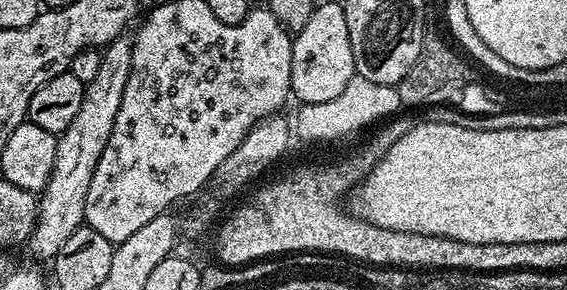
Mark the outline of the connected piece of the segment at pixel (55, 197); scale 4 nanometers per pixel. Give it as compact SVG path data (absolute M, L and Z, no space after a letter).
M122 36L105 46L101 52L98 72L85 86L82 106L70 127L57 138L54 169L47 181L47 187L40 195L41 210L45 210L50 216L41 216L37 220L35 231L26 243L27 249L29 248L38 259L53 260L65 245L66 239L78 229L74 225L78 223L76 219L84 218L90 181L97 169L98 159L101 158L102 151L113 133L114 119L117 118L122 94L126 89L126 80L129 79L133 63L132 42L131 38Z

